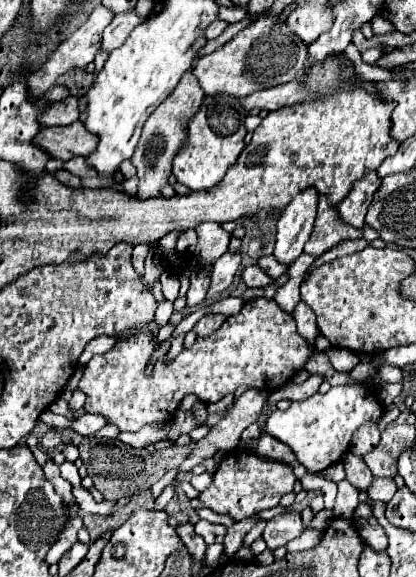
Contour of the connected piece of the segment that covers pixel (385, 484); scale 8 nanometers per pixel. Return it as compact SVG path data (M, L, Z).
M374 478L372 486L370 486L370 490L368 490L368 498L370 498L370 500L380 500L380 502L388 504L390 498L392 498L392 494L394 494L396 490L398 490L398 488L396 488L394 480L390 480L390 478Z

